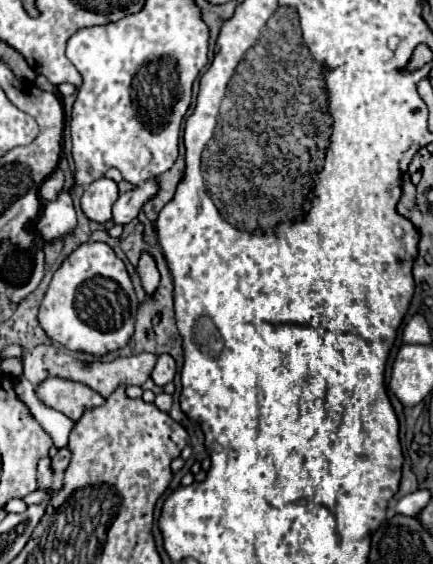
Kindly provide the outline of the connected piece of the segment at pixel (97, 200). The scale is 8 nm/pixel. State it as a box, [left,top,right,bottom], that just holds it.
[81,178,117,224]

